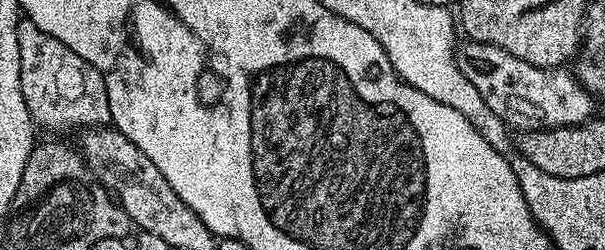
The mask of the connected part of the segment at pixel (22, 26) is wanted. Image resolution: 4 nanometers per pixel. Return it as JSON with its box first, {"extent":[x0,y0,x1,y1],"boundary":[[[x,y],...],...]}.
{"extent":[17,17,111,130],"boundary":[[[22,17],[17,23],[17,39],[19,40],[19,80],[23,88],[23,100],[27,104],[27,112],[33,117],[34,127],[41,129],[42,126],[45,130],[73,130],[76,126],[81,126],[80,128],[105,128],[110,125],[111,108],[107,100],[105,78],[91,65],[91,63],[87,60],[83,60],[83,56],[71,52],[71,48],[67,48],[67,44],[55,40],[55,36],[51,36],[47,32],[39,32],[39,28],[35,28],[35,24],[31,24],[31,20],[27,17]]]}

